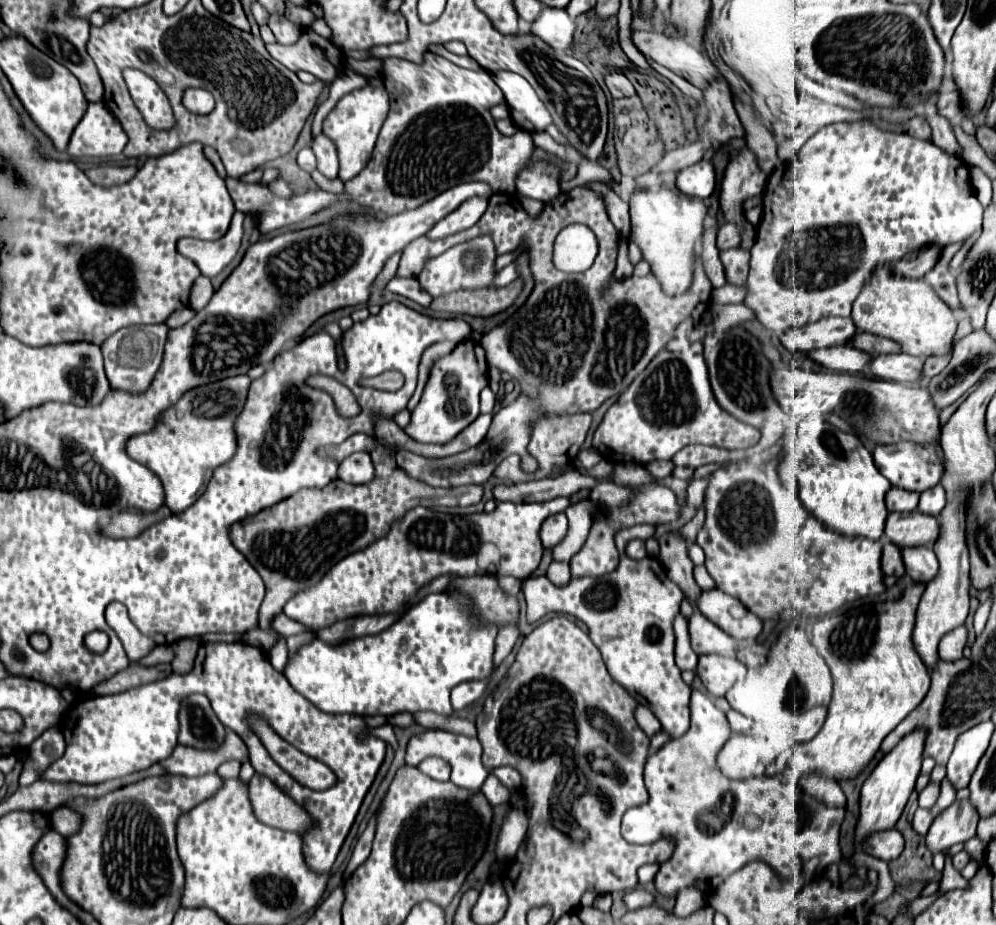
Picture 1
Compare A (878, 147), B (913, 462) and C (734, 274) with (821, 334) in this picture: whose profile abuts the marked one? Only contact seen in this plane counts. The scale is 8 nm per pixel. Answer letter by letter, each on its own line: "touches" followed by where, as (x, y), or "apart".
A: touches (815, 321)
B: apart
C: apart

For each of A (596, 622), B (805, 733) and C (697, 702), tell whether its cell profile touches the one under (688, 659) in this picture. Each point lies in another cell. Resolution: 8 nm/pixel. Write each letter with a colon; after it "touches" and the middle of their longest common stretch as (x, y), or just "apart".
A: touches (674, 642)
B: apart
C: apart

